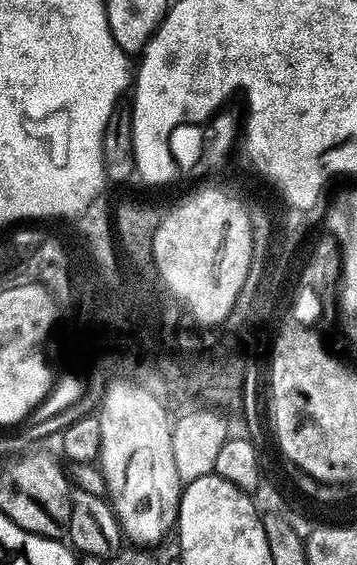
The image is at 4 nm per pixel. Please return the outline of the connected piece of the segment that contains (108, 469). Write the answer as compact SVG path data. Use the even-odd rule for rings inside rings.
M135 386L114 388L105 391L102 405L96 410L100 422L100 446L97 463L106 483L106 493L114 517L118 520L121 535L128 541L135 540L138 546L154 546L166 535L171 535L178 519L178 507L182 501L184 481L176 468L176 454L173 453L174 430L166 428L166 419L155 403L154 397L139 391Z

